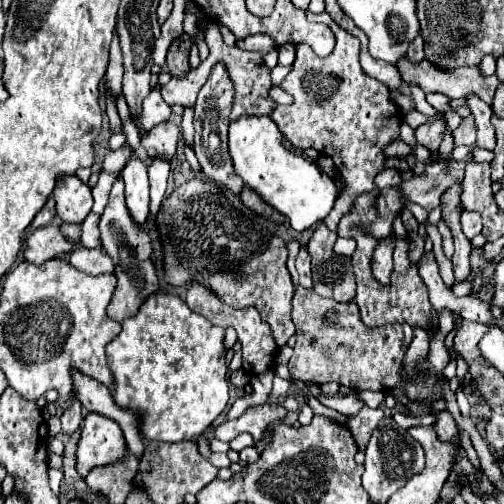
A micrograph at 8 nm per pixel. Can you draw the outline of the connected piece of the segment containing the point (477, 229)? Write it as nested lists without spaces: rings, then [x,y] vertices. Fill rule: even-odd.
[[[463,212],[461,214],[461,228],[463,228],[463,234],[467,236],[467,238],[473,238],[473,236],[477,236],[477,234],[481,234],[481,228],[483,228],[483,224],[481,224],[481,216],[477,214],[477,212]]]

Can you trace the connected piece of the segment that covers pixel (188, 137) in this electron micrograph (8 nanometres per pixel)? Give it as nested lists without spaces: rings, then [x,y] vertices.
[[[185,106],[181,130],[183,130],[185,144],[193,144],[193,106]]]

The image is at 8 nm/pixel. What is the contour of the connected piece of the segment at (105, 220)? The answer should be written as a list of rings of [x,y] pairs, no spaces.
[[[117,180],[111,188],[107,208],[101,216],[101,242],[107,254],[111,256],[115,264],[115,276],[117,276],[117,288],[113,292],[113,298],[107,306],[107,314],[115,322],[123,322],[125,318],[137,314],[143,300],[157,292],[159,280],[155,274],[155,266],[151,262],[151,238],[133,222],[131,214],[127,214],[125,206],[125,194],[123,194],[123,182]]]

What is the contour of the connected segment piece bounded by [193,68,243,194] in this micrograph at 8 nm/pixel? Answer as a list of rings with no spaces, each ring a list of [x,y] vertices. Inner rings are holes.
[[[217,68],[213,70],[205,86],[201,88],[197,102],[195,102],[195,144],[193,152],[199,160],[201,172],[207,178],[213,178],[221,184],[225,184],[231,192],[239,194],[243,188],[243,180],[235,174],[233,162],[227,150],[227,128],[229,128],[229,112],[231,112],[231,102],[233,102],[233,86],[231,80],[227,78],[227,68]]]

